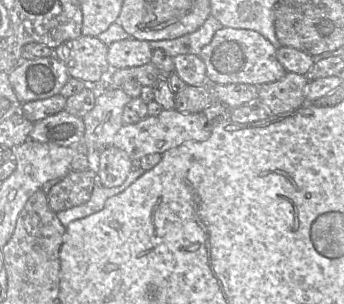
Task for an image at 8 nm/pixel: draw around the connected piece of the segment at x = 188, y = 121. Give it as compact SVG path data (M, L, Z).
M164 109L159 115L148 115L134 124L124 124L112 139L110 146L124 150L132 160L140 159L152 153L164 153L188 141L205 141L212 132L213 125L209 123L204 113L182 113L175 109Z

